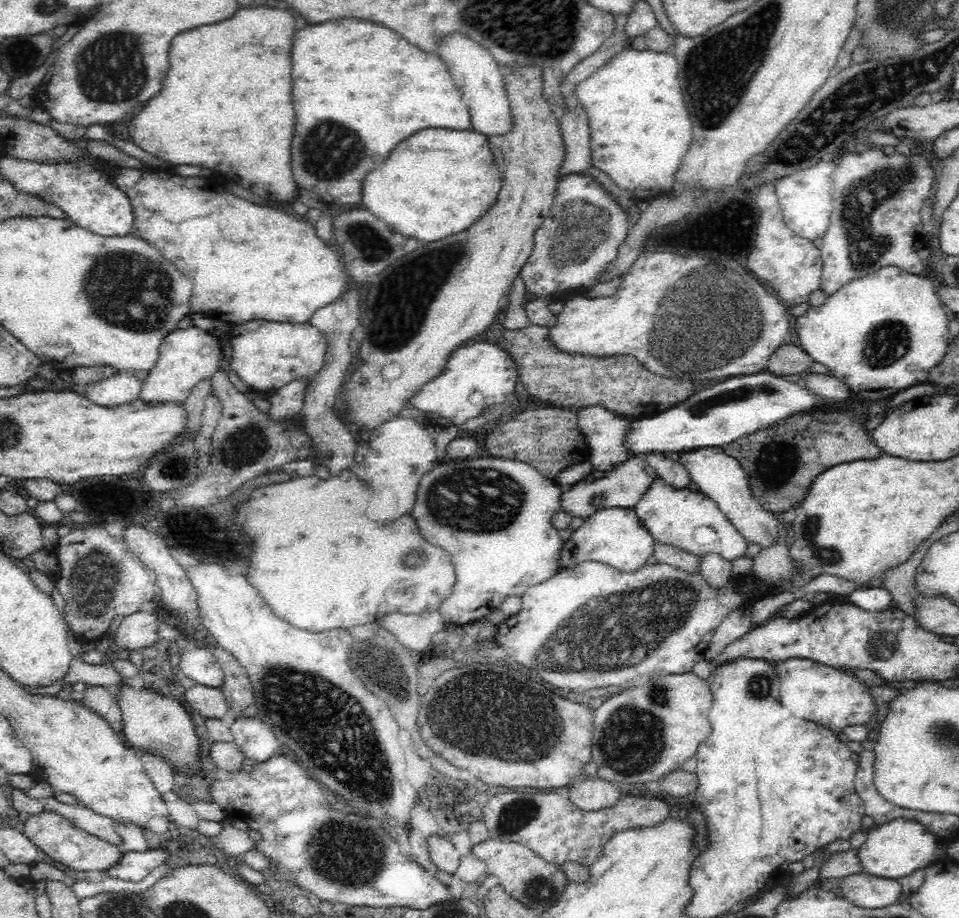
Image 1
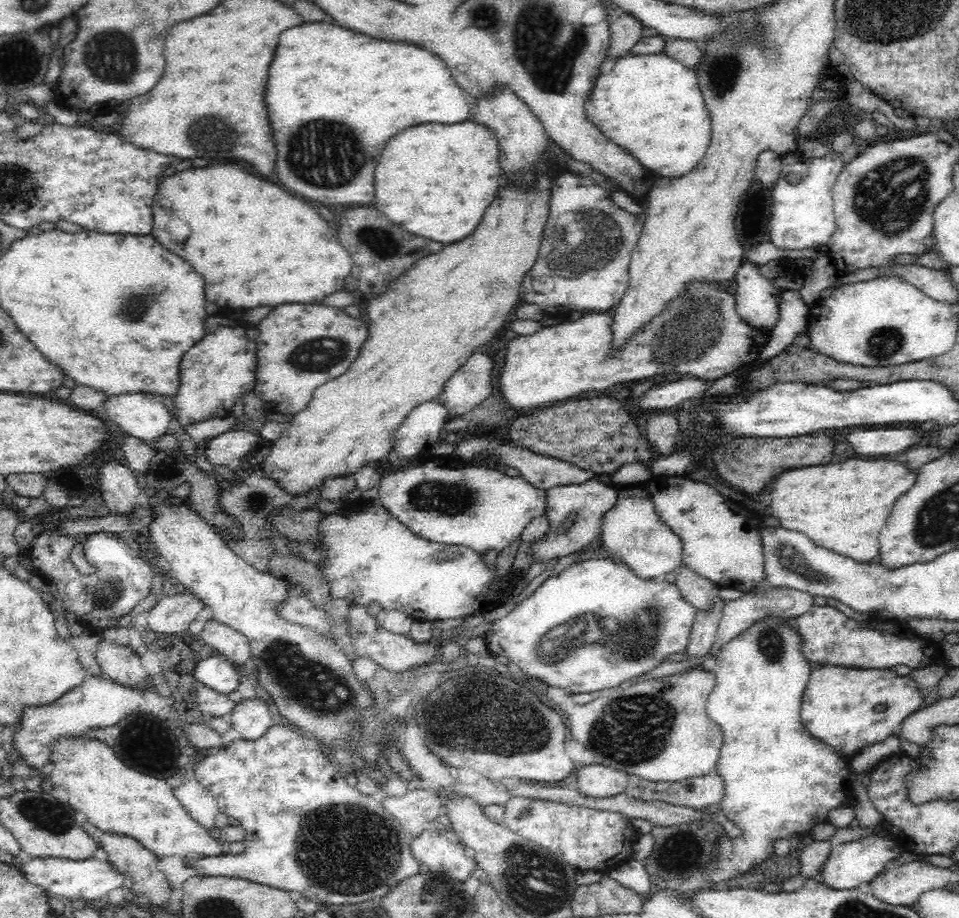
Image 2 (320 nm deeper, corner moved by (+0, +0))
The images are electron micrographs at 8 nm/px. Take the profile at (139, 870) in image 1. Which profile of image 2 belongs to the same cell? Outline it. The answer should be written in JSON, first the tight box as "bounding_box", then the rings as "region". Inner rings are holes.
{"bounding_box":[21,857,125,902],"region":[[[32,857],[25,859],[25,863],[21,867],[22,874],[25,875],[31,883],[42,887],[46,895],[56,896],[56,898],[67,900],[84,899],[86,902],[93,902],[107,896],[110,890],[118,888],[124,883],[125,875],[112,864],[101,862],[94,857],[86,858],[87,860],[68,860],[67,858],[52,857]]]}

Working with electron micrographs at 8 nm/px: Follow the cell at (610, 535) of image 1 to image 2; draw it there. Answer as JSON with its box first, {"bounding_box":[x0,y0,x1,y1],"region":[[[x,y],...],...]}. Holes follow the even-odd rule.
{"bounding_box":[600,485,683,580],"region":[[[645,485],[617,486],[617,501],[606,511],[601,524],[600,542],[604,549],[620,556],[644,580],[660,580],[683,566],[680,537],[658,516],[650,491]]]}

